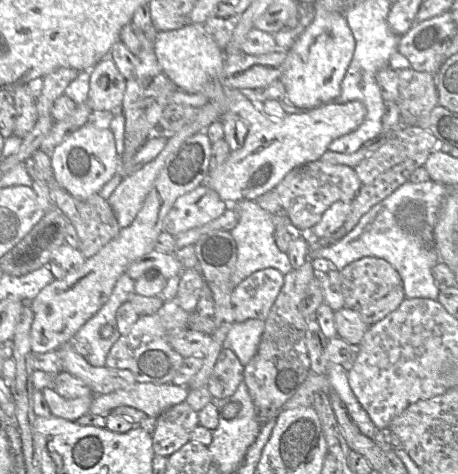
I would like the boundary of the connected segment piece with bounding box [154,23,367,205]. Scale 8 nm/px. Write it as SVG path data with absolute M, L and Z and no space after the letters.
M187 23L176 30L158 31L154 39L154 51L161 65L162 73L176 85L177 90L202 94L208 98L209 102L218 104L224 113L232 112L239 115L247 125L247 135L243 146L231 152L220 166L214 170L209 170L203 182L230 205L240 200L255 201L260 195L274 190L287 173L306 163L319 160L334 139L354 131L366 116L365 105L354 100L343 104L326 103L301 113L285 114L282 119L269 118L261 111L256 99L254 99L258 92L243 92L236 88L227 87L222 83L224 51L205 30L204 24L201 23Z

